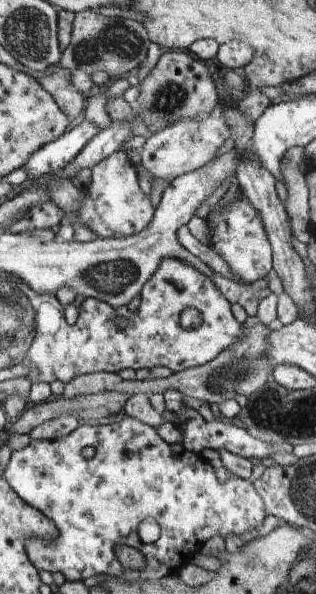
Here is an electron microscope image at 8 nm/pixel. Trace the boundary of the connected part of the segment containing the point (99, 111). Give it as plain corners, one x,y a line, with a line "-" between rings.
125,76
118,79
109,89
97,89
92,95
87,97
82,117
88,119
90,123
94,123
100,129
110,127
113,119
109,115
107,104
110,99
122,95
129,87
131,87
130,83
128,82
127,76

